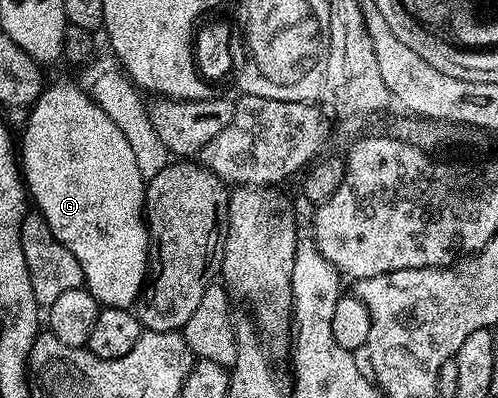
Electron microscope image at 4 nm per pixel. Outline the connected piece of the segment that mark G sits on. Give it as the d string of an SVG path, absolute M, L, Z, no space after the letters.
M57 80L53 85L42 87L41 96L28 109L29 117L25 120L25 133L19 136L19 167L27 189L27 196L30 201L33 200L41 213L41 217L51 228L51 234L79 262L79 266L85 275L84 287L97 300L98 305L107 308L127 308L132 309L136 305L137 297L141 295L141 290L145 286L145 278L149 271L149 230L145 222L145 185L146 180L139 174L139 162L135 162L135 153L132 152L127 138L123 138L123 130L107 118L107 114L100 106L93 101L92 95L85 92L77 84L72 84L69 80Z

